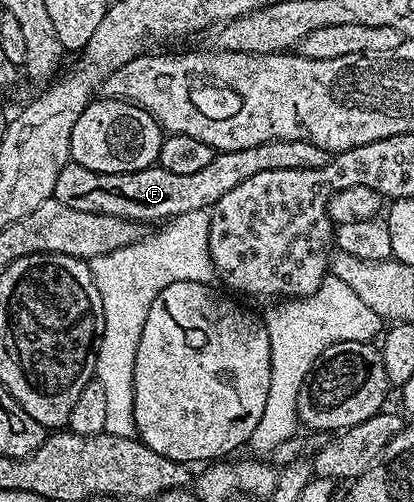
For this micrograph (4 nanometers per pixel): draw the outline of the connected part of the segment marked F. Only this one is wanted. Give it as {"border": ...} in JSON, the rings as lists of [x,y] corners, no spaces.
{"border":[[[268,141],[264,145],[252,145],[252,149],[215,154],[214,160],[196,173],[172,173],[161,165],[132,173],[96,173],[71,161],[60,169],[60,177],[56,177],[53,198],[86,213],[108,213],[149,225],[157,219],[171,221],[178,215],[205,212],[213,208],[224,193],[248,181],[248,177],[256,177],[256,173],[268,173],[268,169],[320,169],[331,158],[331,152],[320,149],[320,145],[312,145],[312,141]]]}

